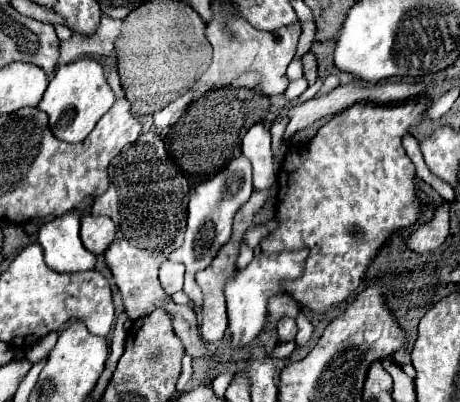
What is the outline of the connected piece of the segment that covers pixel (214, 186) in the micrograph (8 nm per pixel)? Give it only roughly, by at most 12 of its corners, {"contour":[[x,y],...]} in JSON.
{"contour":[[240,155],[190,191],[186,241],[170,259],[186,267],[184,291],[202,305],[194,273],[232,235],[252,195]]}

